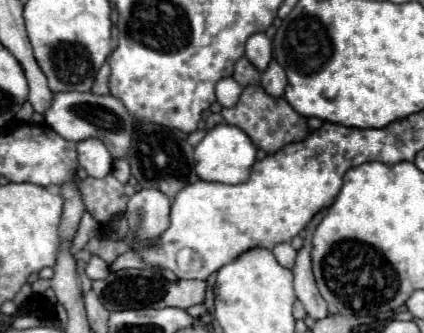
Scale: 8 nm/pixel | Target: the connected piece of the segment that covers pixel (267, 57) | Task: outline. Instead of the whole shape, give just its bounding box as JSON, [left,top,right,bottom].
[246,34,272,72]

